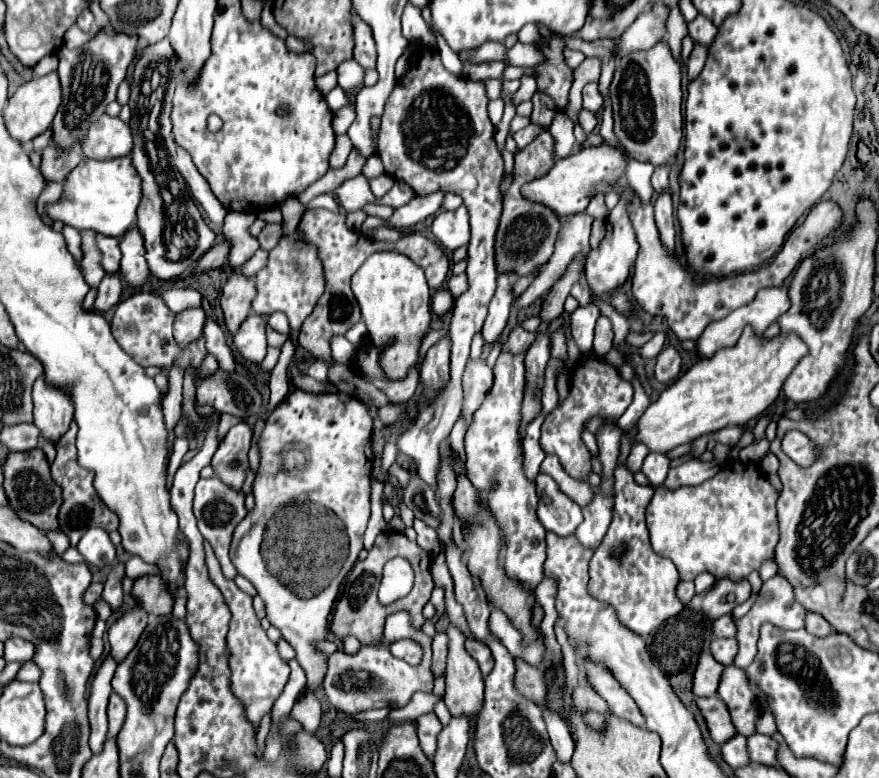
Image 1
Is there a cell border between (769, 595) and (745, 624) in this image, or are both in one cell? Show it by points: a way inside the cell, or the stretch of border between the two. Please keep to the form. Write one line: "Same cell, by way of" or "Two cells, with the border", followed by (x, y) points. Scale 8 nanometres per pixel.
Same cell, by way of (753, 614)

